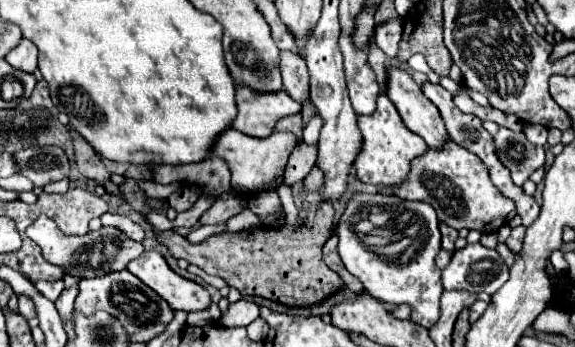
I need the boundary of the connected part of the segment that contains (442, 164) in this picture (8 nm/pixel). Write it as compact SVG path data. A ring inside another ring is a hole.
M447 139L441 149L429 147L423 155L415 157L405 181L399 185L381 185L377 189L381 195L397 195L401 199L425 201L433 205L439 221L455 229L465 227L481 233L493 233L505 223L507 213L515 211L515 203L499 193L499 189L491 183L483 161L451 139Z

